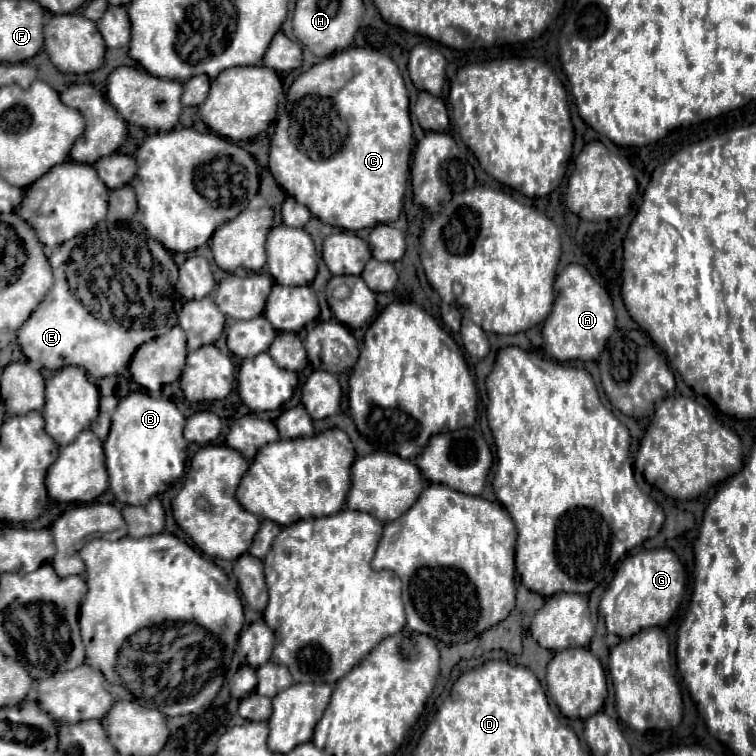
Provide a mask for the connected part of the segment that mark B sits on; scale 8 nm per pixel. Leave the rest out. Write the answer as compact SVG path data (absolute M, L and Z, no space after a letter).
M132 392L118 402L116 412L112 414L110 434L104 440L110 490L118 502L134 506L146 504L184 474L188 444L182 430L184 416L170 400L152 398L146 392Z

